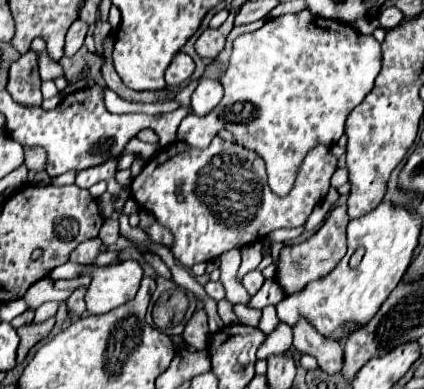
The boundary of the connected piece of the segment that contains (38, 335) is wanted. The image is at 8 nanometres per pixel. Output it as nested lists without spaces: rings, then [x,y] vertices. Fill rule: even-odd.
[[[49,319],[49,321],[43,321],[43,323],[29,323],[29,325],[23,325],[17,329],[19,337],[21,337],[21,343],[19,343],[19,349],[17,349],[17,363],[23,363],[23,359],[27,357],[29,349],[45,339],[49,335],[49,331],[53,329],[55,325],[55,319]]]

